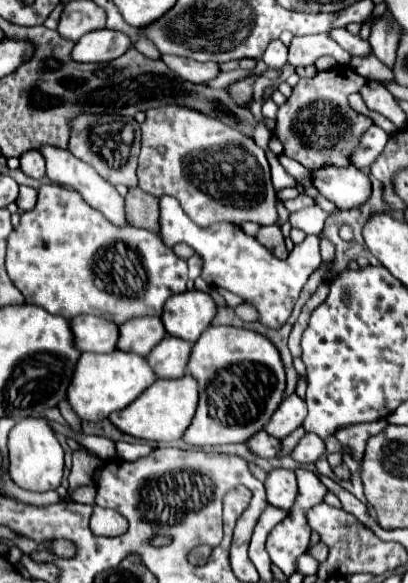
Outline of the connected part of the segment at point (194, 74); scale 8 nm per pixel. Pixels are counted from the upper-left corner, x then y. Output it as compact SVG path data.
M163 55L161 57L167 67L171 67L179 77L183 77L185 81L191 83L207 83L211 79L215 79L221 69L219 63L199 63L195 59L187 59L187 57L175 57L175 55Z

